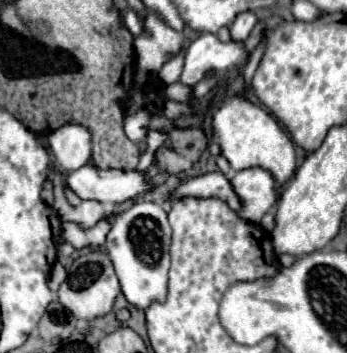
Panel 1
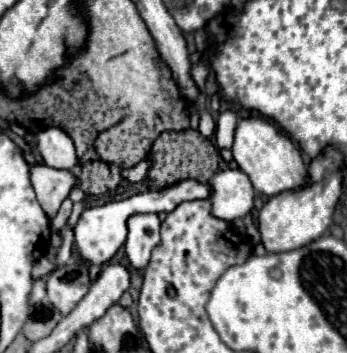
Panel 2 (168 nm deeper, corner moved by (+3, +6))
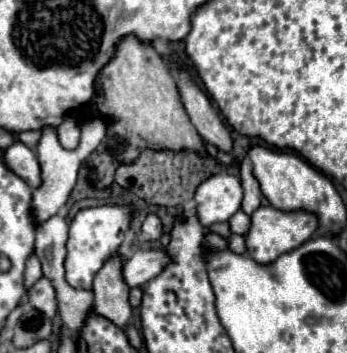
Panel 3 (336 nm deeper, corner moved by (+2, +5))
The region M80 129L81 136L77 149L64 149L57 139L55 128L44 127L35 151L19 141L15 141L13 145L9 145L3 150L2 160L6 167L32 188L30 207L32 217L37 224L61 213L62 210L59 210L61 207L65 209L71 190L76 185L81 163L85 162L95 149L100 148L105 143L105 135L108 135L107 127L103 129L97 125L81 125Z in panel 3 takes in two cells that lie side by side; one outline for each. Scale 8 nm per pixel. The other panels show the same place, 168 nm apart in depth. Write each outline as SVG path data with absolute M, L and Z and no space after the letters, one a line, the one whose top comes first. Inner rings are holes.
M81 125L81 136L77 149L68 150L61 146L57 139L57 134L54 127L44 127L42 136L38 141L38 146L35 149L36 159L41 169L41 185L32 188L31 212L35 222L43 223L43 221L53 217L53 215L61 213L65 209L69 200L71 190L74 189L77 182L77 173L81 167L81 163L85 162L91 153L105 143L105 135L108 135L107 127L97 127L97 125Z
M15 141L3 150L2 160L6 167L21 177L29 187L36 188L41 185L41 169L35 151L22 142Z

